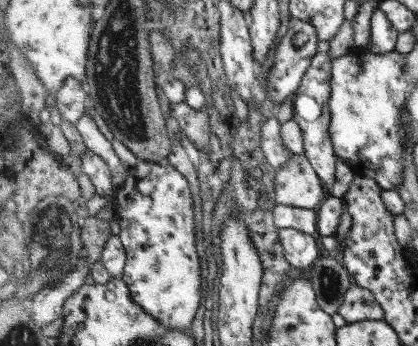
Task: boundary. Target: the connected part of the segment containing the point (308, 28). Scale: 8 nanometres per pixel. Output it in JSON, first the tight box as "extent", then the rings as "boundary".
{"extent":[262,19,321,105],"boundary":[[[299,19],[294,21],[294,26],[289,29],[289,33],[282,37],[281,41],[277,44],[274,49],[271,68],[266,76],[262,74],[262,78],[266,81],[268,94],[274,99],[275,104],[279,105],[285,99],[293,97],[299,89],[305,73],[311,67],[312,57],[317,53],[319,42],[321,41],[319,41],[313,23],[307,23]]]}

